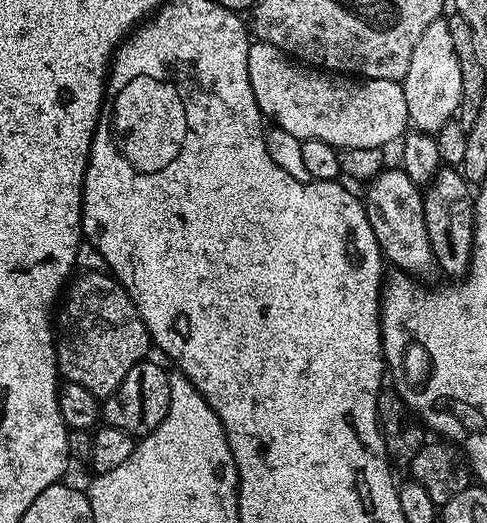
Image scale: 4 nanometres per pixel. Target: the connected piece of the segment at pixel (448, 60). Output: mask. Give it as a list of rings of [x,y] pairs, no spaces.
[[[445,17],[428,24],[428,28],[424,28],[420,35],[420,40],[416,40],[408,72],[401,84],[404,100],[408,100],[408,116],[413,129],[436,132],[457,115],[458,106],[462,102],[460,60],[456,60],[456,48],[452,48],[452,32],[448,32]]]

